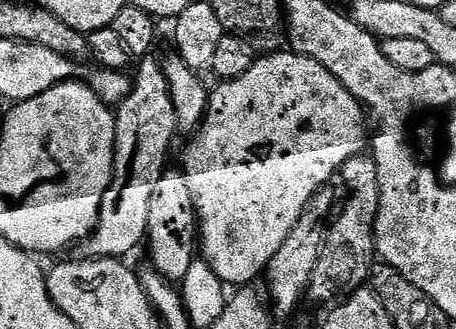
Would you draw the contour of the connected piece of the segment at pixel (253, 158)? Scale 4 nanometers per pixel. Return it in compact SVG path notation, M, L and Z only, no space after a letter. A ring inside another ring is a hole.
M279 49L273 53L263 54L251 62L250 68L243 75L229 81L219 82L217 85L219 87L215 91L213 88L209 92L208 106L206 115L202 118L202 126L194 132L192 138L187 142L191 143L187 145L186 152L182 155L180 170L186 176L188 189L192 191L194 208L198 211L201 258L214 270L216 277L222 280L223 284L250 285L255 282L254 278L257 275L259 278L265 272L272 257L276 257L280 245L284 245L284 241L288 241L288 233L292 233L296 221L300 221L300 217L306 212L310 198L321 187L327 186L331 182L330 178L333 175L335 178L348 160L367 150L368 123L364 118L362 104L340 85L332 73L328 73L328 69L324 69L324 65L289 49Z

